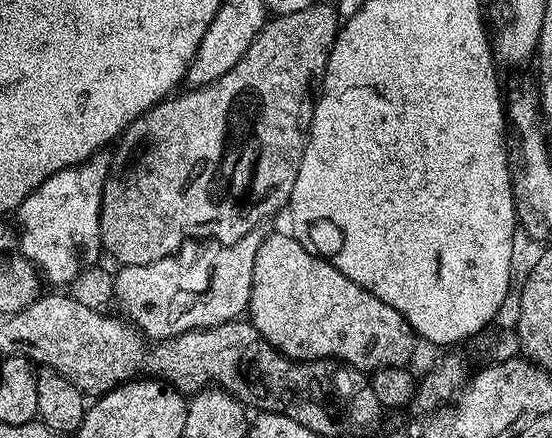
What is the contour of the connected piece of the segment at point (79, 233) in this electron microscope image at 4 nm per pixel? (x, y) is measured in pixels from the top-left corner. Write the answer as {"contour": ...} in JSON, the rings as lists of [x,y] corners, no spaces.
{"contour":[[[93,156],[79,165],[57,171],[57,175],[49,175],[49,179],[19,205],[20,248],[39,270],[44,282],[52,281],[55,287],[70,286],[85,268],[83,256],[87,249],[83,245],[100,244],[99,216],[108,168],[107,157]]]}

